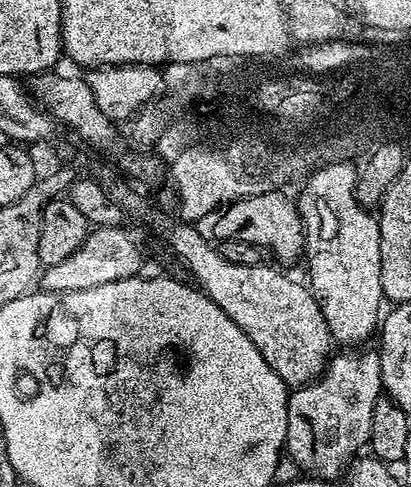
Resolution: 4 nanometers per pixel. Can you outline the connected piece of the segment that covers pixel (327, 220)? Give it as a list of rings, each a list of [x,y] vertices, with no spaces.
[[[343,159],[336,162],[330,162],[327,165],[319,166],[313,173],[309,174],[307,180],[299,186],[300,197],[295,198],[296,210],[300,213],[304,221],[304,253],[306,261],[308,257],[308,279],[307,284],[310,286],[311,293],[316,297],[325,317],[326,327],[329,328],[329,334],[333,342],[340,347],[360,347],[368,336],[377,332],[378,326],[382,321],[382,302],[384,301],[384,292],[382,291],[382,255],[380,254],[380,222],[367,208],[359,205],[358,199],[355,198],[355,183],[357,177],[357,166],[352,166],[351,160]]]

